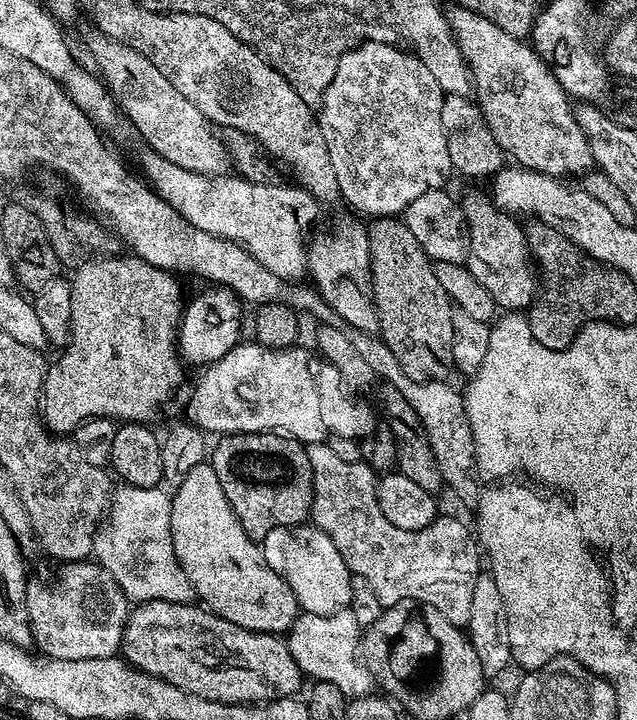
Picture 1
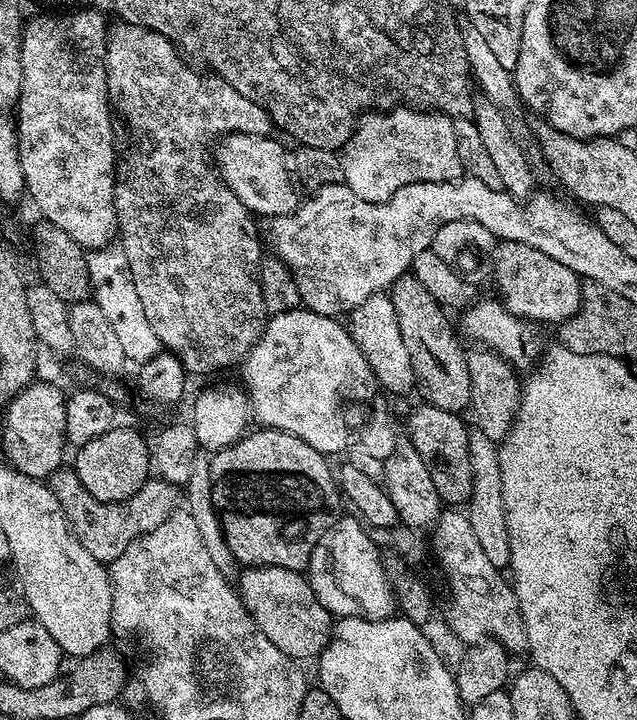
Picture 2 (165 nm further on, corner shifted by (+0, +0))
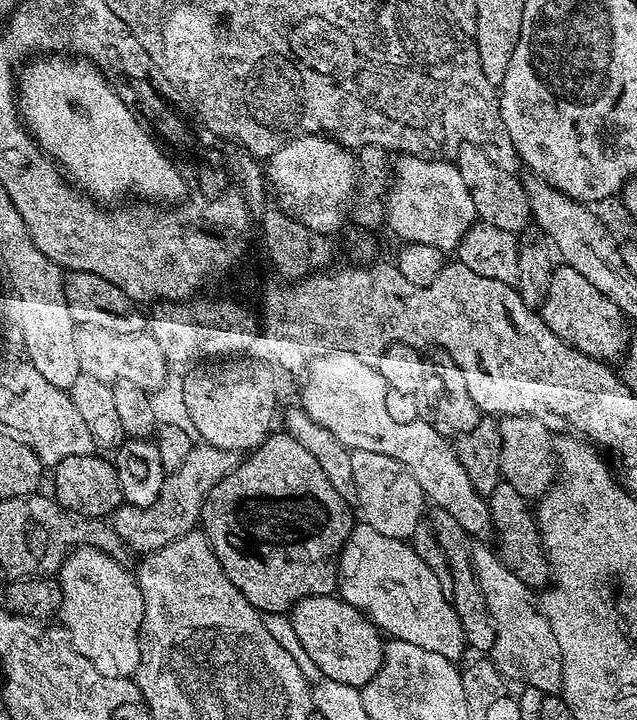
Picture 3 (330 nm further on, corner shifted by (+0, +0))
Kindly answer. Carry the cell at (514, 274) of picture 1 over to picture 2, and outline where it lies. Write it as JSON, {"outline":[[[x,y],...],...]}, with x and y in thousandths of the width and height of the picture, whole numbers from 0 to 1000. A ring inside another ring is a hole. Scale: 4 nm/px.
{"outline":[[[788,333],[777,340],[769,360],[783,415],[801,436],[848,453],[878,453],[911,432],[912,385],[895,369],[870,364],[863,353],[851,353],[851,347],[826,342],[826,336]]]}

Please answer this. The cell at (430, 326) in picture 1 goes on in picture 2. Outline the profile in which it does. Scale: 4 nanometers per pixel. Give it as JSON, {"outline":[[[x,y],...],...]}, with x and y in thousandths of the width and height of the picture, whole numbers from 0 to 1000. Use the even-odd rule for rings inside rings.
{"outline":[[[644,381],[623,386],[612,410],[619,419],[619,436],[625,436],[625,453],[631,457],[631,475],[637,475],[637,486],[644,490],[644,508],[650,514],[656,544],[659,539],[658,554],[688,564],[688,569],[727,574],[741,558],[738,514],[732,483],[722,479],[724,468],[711,446],[710,450],[703,446],[705,435],[688,418],[675,414],[669,397],[662,397],[662,392]]]}

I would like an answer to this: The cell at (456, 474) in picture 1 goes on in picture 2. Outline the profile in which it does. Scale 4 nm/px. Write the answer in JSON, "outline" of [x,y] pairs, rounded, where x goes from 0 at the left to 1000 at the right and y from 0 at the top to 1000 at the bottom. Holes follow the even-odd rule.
{"outline":[[[747,592],[735,601],[738,614],[738,647],[741,649],[741,685],[732,701],[733,719],[744,735],[744,747],[757,757],[763,776],[777,789],[796,790],[801,781],[801,750],[794,731],[794,708],[788,697],[788,653],[780,613],[763,608]]]}

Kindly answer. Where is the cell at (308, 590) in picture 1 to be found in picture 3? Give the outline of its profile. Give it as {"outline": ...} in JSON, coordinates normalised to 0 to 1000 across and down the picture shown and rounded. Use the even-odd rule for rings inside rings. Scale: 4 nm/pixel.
{"outline":[[[560,726],[534,767],[531,826],[549,842],[570,850],[598,879],[608,881],[614,888],[650,892],[650,897],[662,897],[662,903],[694,908],[711,919],[721,918],[721,911],[732,906],[725,864],[719,864],[719,853],[713,847],[705,824],[691,811],[681,792],[675,792],[675,786],[669,786],[669,781],[656,775],[641,750],[606,747],[606,742],[593,742],[587,731]]]}

